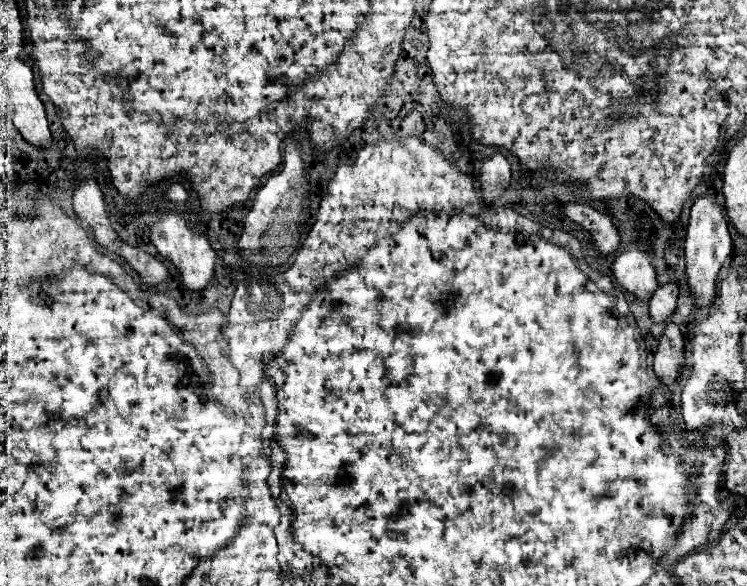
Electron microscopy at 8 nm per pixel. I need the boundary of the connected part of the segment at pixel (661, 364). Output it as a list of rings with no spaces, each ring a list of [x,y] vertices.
[[[667,322],[667,326],[659,338],[659,348],[655,352],[653,370],[665,384],[673,384],[673,380],[677,378],[683,364],[685,364],[683,336],[675,322]]]

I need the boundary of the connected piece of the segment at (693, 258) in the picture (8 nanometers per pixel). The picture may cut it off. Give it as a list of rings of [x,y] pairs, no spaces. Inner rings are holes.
[[[701,194],[695,204],[691,206],[691,220],[687,226],[685,238],[685,262],[687,262],[687,280],[693,296],[697,298],[697,308],[709,306],[715,296],[715,280],[725,262],[731,254],[731,236],[727,230],[727,220],[723,208],[715,202],[713,194]]]

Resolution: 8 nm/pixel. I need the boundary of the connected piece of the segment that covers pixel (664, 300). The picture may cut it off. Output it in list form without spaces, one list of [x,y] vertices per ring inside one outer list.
[[[669,282],[665,286],[659,286],[653,292],[653,296],[649,300],[649,312],[651,312],[653,322],[665,322],[673,314],[677,294],[679,294],[679,284],[677,282]]]

